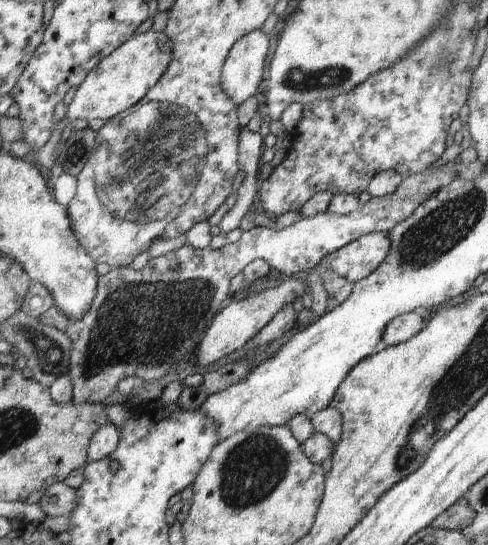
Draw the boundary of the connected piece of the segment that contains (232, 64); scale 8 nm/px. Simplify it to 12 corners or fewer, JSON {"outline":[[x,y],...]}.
{"outline":[[262,29],[238,39],[221,70],[236,106],[259,89],[269,42]]}

